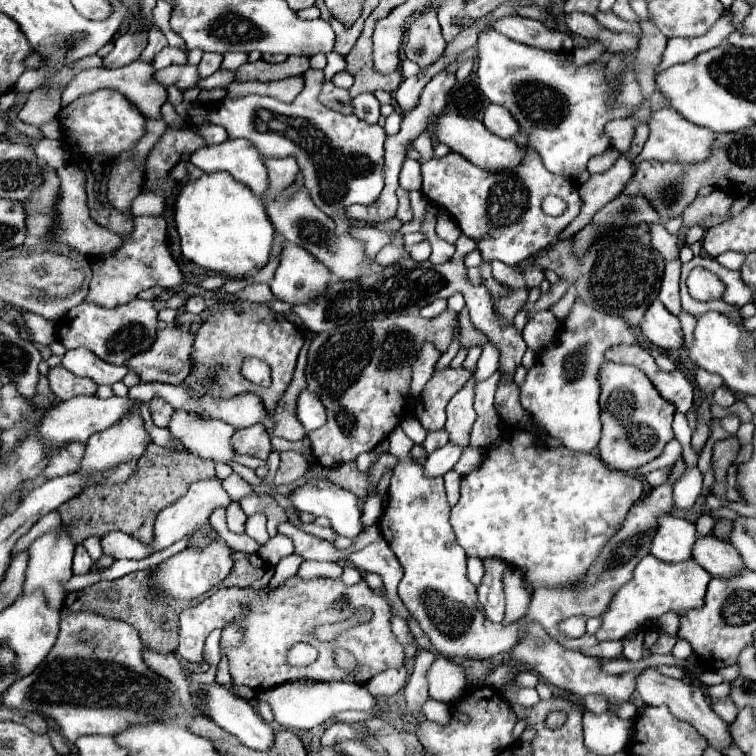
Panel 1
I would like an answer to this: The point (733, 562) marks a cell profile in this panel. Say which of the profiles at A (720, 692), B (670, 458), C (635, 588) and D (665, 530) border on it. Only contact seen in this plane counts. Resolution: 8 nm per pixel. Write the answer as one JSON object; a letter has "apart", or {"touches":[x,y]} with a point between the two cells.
{"A":"apart","B":"apart","C":{"touches":[701,567]},"D":{"touches":[692,545]}}

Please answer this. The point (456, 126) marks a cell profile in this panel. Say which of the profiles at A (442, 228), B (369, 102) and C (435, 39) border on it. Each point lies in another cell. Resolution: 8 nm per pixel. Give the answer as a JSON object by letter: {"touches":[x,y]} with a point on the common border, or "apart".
{"A":"apart","B":"apart","C":"apart"}

